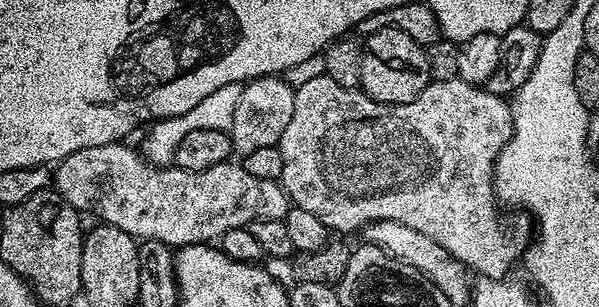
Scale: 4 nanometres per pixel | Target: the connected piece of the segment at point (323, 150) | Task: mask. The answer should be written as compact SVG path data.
M323 75L312 79L309 83L297 86L294 90L292 119L288 122L288 127L284 127L284 135L277 144L280 155L284 159L284 171L280 184L297 208L316 215L316 219L320 219L320 223L324 223L326 228L335 234L346 235L342 233L350 233L353 229L361 230L372 221L404 223L404 227L413 227L414 230L421 231L423 235L428 235L428 239L440 243L440 247L444 247L444 251L451 253L461 265L466 266L467 270L474 272L475 269L479 278L502 279L509 274L506 272L517 261L519 264L520 258L525 254L532 240L531 222L529 220L526 220L527 222L502 221L494 195L494 164L500 151L513 134L514 128L507 98L490 93L486 87L469 85L458 76L447 81L431 80L430 84L424 87L424 91L420 91L420 95L412 99L412 103L385 105L379 101L373 101L367 93L362 92L361 88L349 89L336 83L336 80L327 75Z

